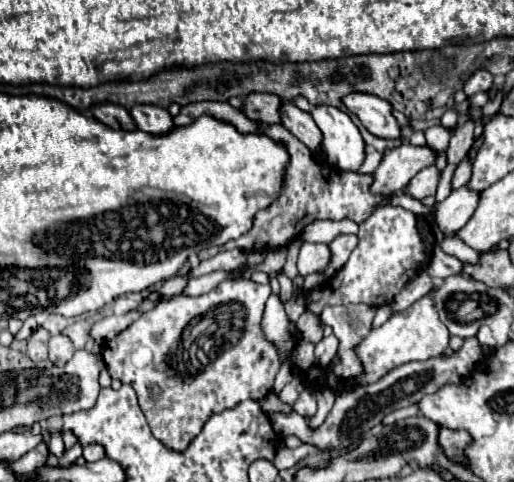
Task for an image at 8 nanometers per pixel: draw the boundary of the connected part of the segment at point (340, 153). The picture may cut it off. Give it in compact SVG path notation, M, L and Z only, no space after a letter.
M315 106L311 116L323 132L327 164L335 170L359 170L365 160L365 142L349 114L335 106Z

